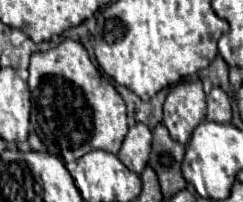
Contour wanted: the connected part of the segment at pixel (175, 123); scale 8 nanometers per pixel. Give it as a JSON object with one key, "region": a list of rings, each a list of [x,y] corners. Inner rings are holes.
{"region":[[[182,81],[170,89],[164,101],[164,125],[174,141],[186,145],[204,117],[206,95],[202,91],[202,81]]]}

